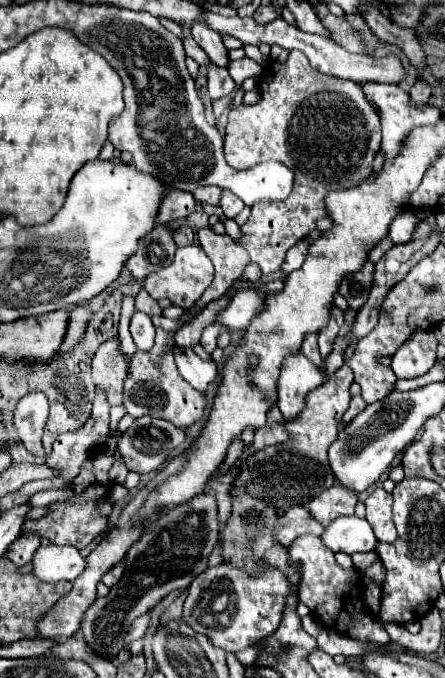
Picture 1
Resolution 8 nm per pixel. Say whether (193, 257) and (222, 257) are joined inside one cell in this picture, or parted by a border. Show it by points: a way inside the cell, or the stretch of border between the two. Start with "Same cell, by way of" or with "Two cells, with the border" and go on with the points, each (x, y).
Two cells, with the border (189, 310), (200, 300), (201, 295), (214, 279), (213, 262), (207, 257), (207, 254), (202, 250), (198, 242), (195, 241)

